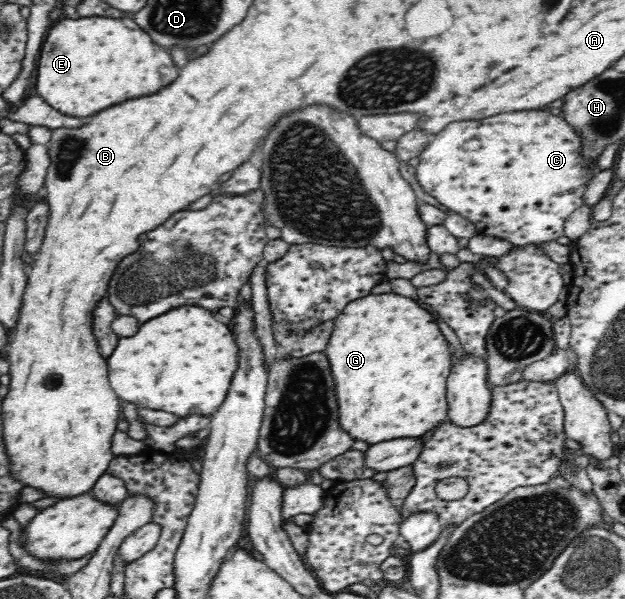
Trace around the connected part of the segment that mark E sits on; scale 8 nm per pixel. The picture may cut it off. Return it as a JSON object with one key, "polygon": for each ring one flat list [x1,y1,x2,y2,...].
{"polygon":[[81,17,60,20,47,31,39,57,36,69,37,95,52,109,68,117,96,115,112,103,156,95,172,85,172,81,178,77,178,69,172,63,170,55,154,45,154,41,130,19,118,21,110,17]]}

